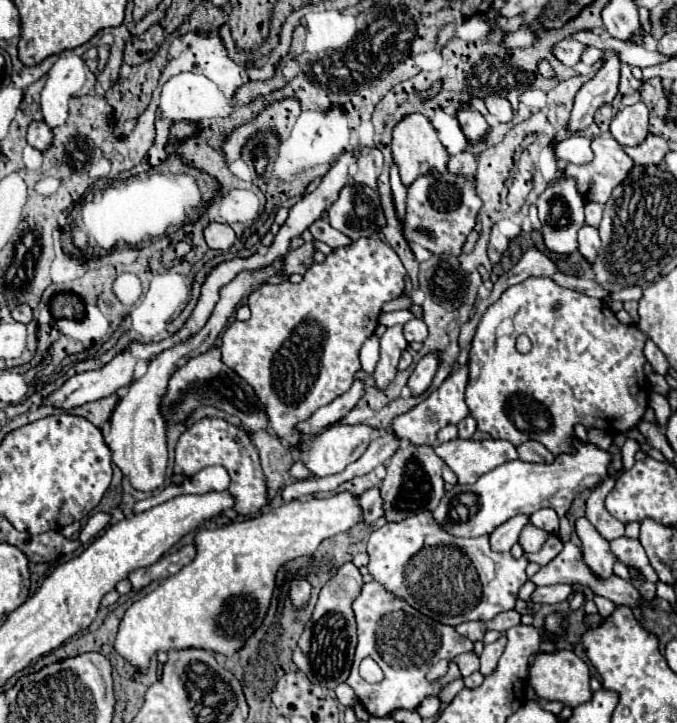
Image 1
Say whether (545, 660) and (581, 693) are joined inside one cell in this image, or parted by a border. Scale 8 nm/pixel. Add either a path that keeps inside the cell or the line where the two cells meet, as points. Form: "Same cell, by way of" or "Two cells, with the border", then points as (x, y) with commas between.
Same cell, by way of (565, 676)

